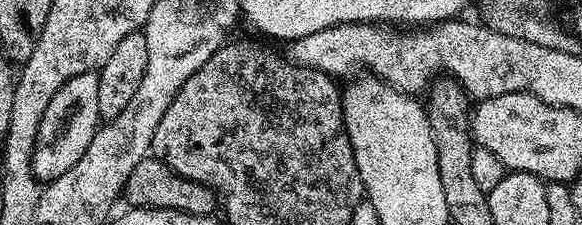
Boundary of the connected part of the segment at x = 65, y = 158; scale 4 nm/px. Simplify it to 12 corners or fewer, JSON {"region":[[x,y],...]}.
{"region":[[93,71],[56,89],[32,161],[43,184],[84,157],[100,126]]}

